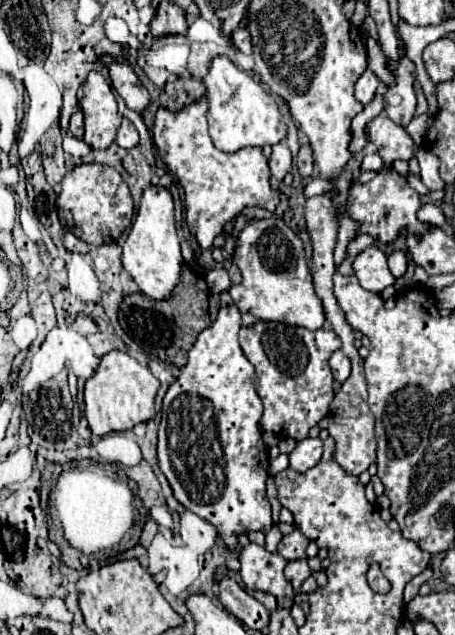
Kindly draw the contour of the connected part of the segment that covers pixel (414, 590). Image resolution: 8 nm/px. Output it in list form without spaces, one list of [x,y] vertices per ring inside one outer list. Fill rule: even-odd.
[[[426,569],[424,573],[420,573],[420,575],[416,575],[408,585],[406,585],[406,589],[404,589],[404,605],[408,605],[416,595],[418,595],[418,589],[420,589],[420,585],[424,583],[424,581],[428,581],[432,577],[432,569]]]

